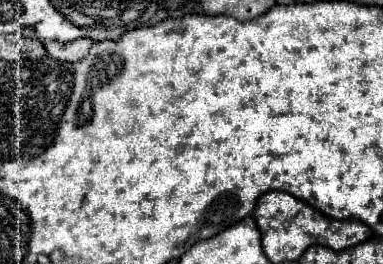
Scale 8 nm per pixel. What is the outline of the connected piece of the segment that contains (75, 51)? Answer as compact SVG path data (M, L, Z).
M76 39L70 43L60 43L60 41L44 41L46 51L50 53L50 57L54 59L62 59L62 61L82 61L86 57L86 51L90 51L90 47L94 45L92 39Z

